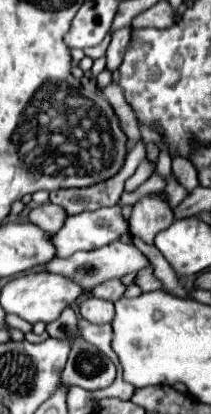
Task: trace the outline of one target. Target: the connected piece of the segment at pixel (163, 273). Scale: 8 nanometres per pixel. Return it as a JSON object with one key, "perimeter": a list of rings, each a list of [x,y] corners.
{"perimeter":[[[131,235],[131,239],[133,239],[133,245],[137,245],[137,247],[151,259],[151,263],[153,263],[153,275],[165,285],[165,289],[171,291],[173,295],[187,297],[187,289],[183,289],[183,287],[179,285],[173,267],[171,267],[171,265],[165,261],[165,257],[155,249],[155,245],[147,245],[145,241],[141,241],[139,237],[133,237],[133,235]]]}

